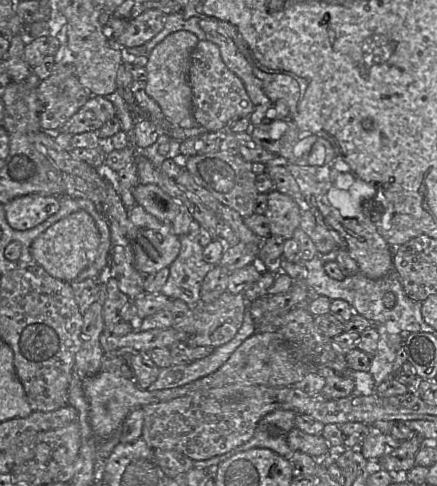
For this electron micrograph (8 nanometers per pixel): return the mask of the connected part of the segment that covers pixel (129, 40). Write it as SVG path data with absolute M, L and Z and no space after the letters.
M149 9L132 19L112 16L105 29L108 38L120 48L129 49L144 45L164 27L165 14L157 9Z

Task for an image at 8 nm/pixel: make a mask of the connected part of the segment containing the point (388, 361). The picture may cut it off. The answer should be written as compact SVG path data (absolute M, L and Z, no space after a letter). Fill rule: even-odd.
M393 321L374 326L379 333L379 340L369 372L376 386L379 386L385 380L394 377L393 363L396 360L397 350L403 346L404 333Z

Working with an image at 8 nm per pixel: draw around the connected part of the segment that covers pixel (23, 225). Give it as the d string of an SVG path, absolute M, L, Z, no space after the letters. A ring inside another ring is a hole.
M27 194L4 204L5 216L15 230L28 230L59 210L59 197L49 194Z

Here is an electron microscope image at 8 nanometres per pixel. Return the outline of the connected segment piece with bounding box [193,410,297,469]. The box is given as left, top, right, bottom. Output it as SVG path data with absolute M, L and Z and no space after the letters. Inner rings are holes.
M275 410L268 413L259 421L253 437L248 442L223 455L208 460L194 461L193 468L208 469L216 463L224 462L223 460L227 457L231 458L253 448L269 449L289 459L294 451L288 446L287 435L295 428L296 415L297 413L292 410Z

